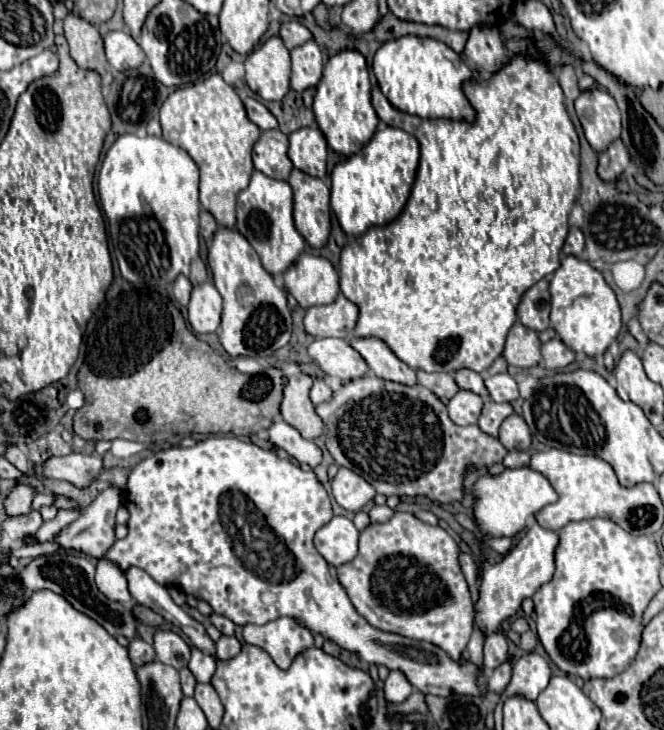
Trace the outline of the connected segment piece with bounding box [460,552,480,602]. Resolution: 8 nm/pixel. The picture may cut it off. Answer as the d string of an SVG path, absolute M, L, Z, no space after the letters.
M462 552L462 554L460 554L460 564L462 564L462 572L464 572L464 576L466 576L466 582L468 582L472 600L476 602L476 600L480 598L478 576L476 576L476 562L474 562L474 558L472 558L468 552Z

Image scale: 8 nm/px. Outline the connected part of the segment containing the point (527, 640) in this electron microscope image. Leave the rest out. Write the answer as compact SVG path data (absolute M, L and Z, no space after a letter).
M528 630L528 632L524 632L522 638L520 638L520 648L522 648L524 652L532 652L534 646L536 646L536 642L538 642L536 632L534 632L534 630Z

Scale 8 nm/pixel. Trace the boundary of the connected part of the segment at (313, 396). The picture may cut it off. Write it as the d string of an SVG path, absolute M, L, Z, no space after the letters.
M314 380L312 390L310 390L310 400L312 400L314 404L320 404L320 402L330 400L330 396L332 396L332 390L330 390L322 380Z

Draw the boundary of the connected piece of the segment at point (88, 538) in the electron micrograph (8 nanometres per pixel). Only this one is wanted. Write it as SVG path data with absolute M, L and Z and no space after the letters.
M108 486L98 498L80 514L76 522L56 534L56 542L64 548L74 548L92 558L102 558L114 544L116 510L122 504L122 490Z

